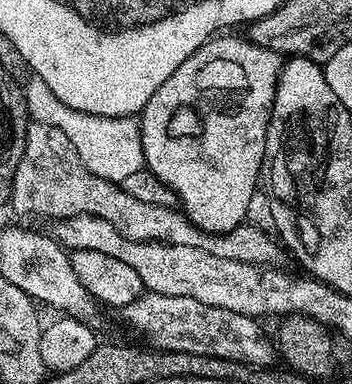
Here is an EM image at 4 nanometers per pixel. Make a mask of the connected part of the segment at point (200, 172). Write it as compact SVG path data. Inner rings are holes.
M213 37L196 49L193 55L188 55L186 61L178 65L178 69L172 71L172 76L165 79L161 87L157 87L153 95L149 95L148 103L145 105L138 122L141 131L141 143L144 146L144 159L147 170L151 171L161 184L173 187L180 194L180 199L184 202L182 206L183 214L187 215L188 220L199 227L201 232L210 233L209 236L215 237L224 235L228 231L241 226L248 215L248 210L252 207L252 198L256 195L256 182L261 182L262 168L264 162L264 146L268 135L268 121L272 110L272 102L276 96L276 83L280 79L281 58L276 52L254 44L247 37L241 39L219 39Z

